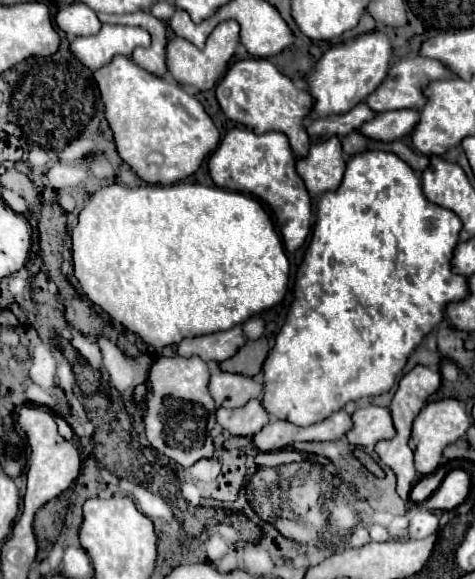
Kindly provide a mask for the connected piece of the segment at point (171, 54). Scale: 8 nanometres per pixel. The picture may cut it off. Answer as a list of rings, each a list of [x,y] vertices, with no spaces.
[[[229,19],[229,21],[223,21],[219,23],[211,35],[207,37],[207,43],[205,47],[195,47],[193,43],[185,41],[183,37],[177,37],[173,35],[169,39],[169,45],[167,45],[167,69],[169,69],[169,75],[179,83],[179,85],[191,85],[199,91],[209,91],[217,85],[217,81],[225,75],[227,71],[227,63],[229,59],[233,57],[235,53],[235,47],[239,45],[239,23]]]

